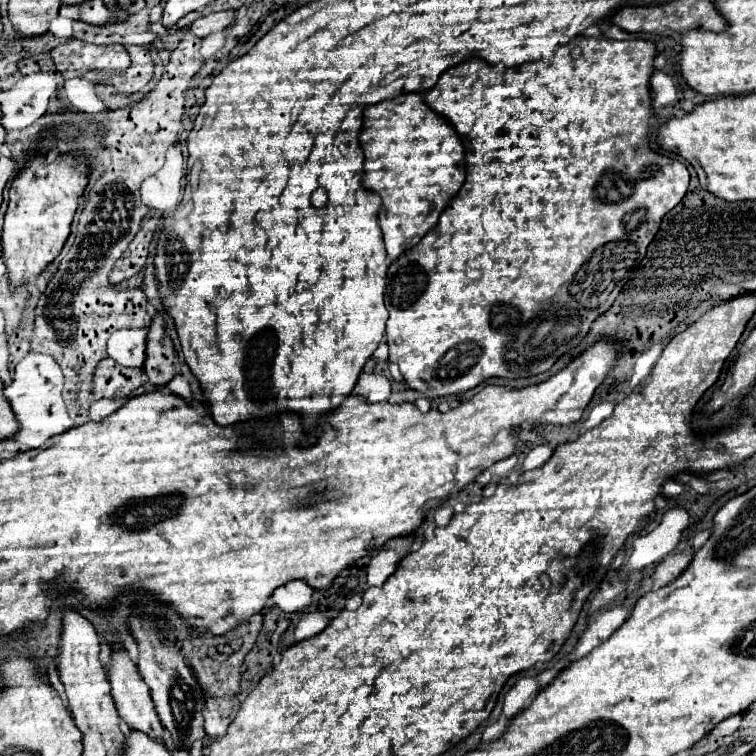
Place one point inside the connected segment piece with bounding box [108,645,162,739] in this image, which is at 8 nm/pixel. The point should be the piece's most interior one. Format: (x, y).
(133, 700)

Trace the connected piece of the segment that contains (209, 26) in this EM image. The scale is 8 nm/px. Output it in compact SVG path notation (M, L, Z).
M220 11L220 13L210 13L210 15L204 15L200 19L196 19L192 25L190 25L190 31L196 35L196 37L206 37L210 33L216 33L216 31L222 31L226 25L230 25L234 21L234 11Z

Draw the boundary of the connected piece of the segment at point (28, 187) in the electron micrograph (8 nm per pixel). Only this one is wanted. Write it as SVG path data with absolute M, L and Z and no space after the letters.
M34 155L14 179L2 233L2 261L8 269L8 283L12 289L28 283L32 277L38 277L62 251L70 235L78 197L88 185L86 167L86 159L58 155L52 163L46 163L44 157Z

